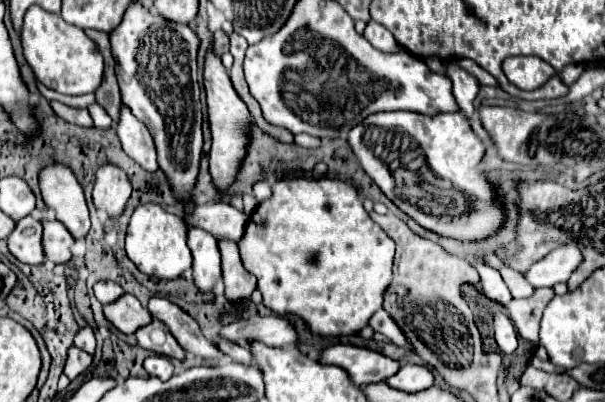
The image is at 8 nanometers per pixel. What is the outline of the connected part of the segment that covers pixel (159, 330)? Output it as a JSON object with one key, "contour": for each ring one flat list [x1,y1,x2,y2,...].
{"contour":[[154,319,154,323,150,323,150,327,142,327,142,331,136,331,136,339,138,339,140,347,154,351,158,355,174,357,180,361,184,361,184,357,186,357,186,351,178,345,178,341,168,331,168,327,164,323,160,323,158,319]]}

